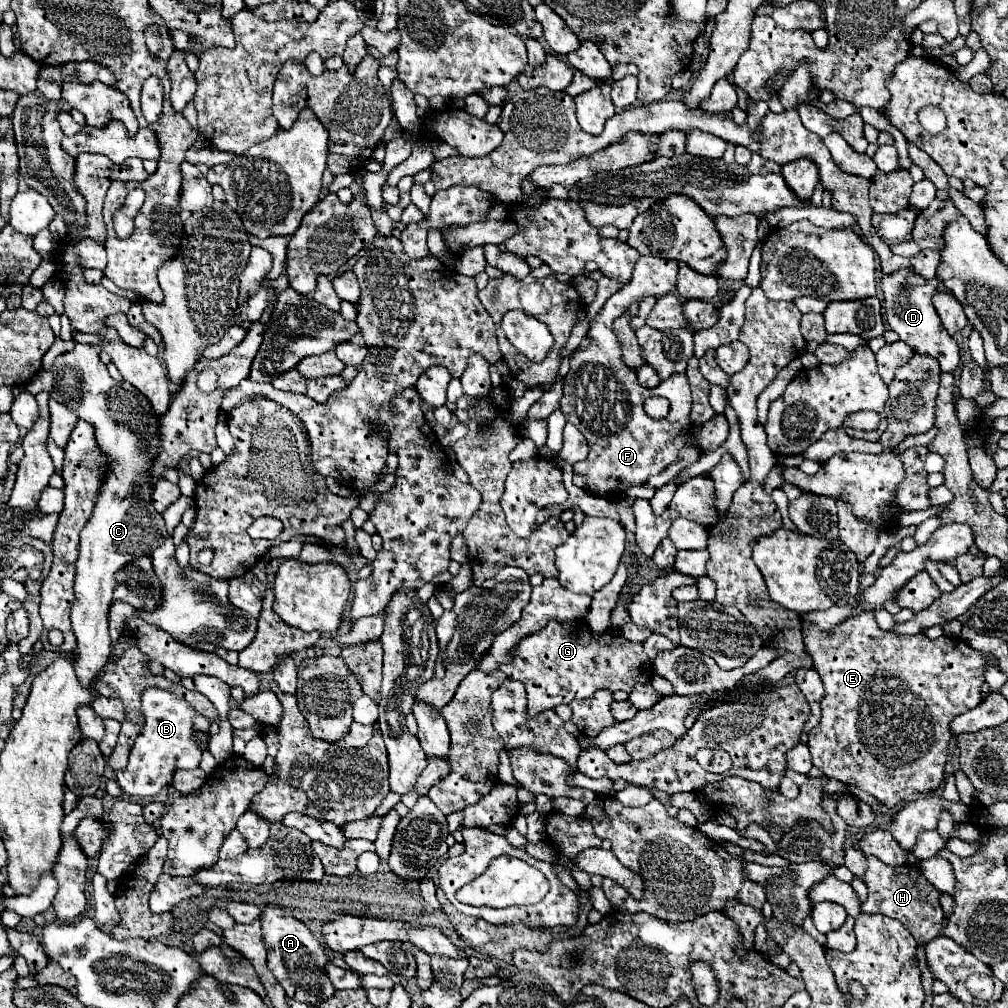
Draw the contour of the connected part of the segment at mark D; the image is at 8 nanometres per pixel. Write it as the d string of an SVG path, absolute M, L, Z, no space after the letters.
M906 268L906 270L896 270L892 274L884 274L880 280L880 288L884 294L884 316L886 316L890 330L894 330L900 336L900 340L908 344L914 352L934 356L942 372L954 372L960 362L958 344L944 330L936 314L936 308L932 304L932 296L938 292L940 280L922 278L914 268Z

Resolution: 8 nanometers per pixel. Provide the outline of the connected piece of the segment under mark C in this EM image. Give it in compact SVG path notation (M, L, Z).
M76 344L74 350L60 354L54 360L54 366L48 372L38 372L28 384L26 388L32 390L32 394L38 394L40 390L46 390L54 400L62 402L64 406L70 406L70 410L74 410L78 414L78 418L90 422L96 430L96 440L98 446L102 448L102 452L108 456L108 460L112 462L112 470L108 472L102 492L96 500L94 506L94 514L90 518L90 522L84 526L82 534L80 534L80 556L76 560L76 578L74 578L74 604L72 604L72 630L76 636L76 650L74 650L74 670L78 676L78 682L82 686L90 686L98 672L104 668L104 664L108 662L108 656L112 652L112 640L108 634L108 610L112 606L112 592L116 590L116 578L114 574L118 570L122 570L126 564L130 564L132 560L140 558L140 556L152 556L152 552L164 544L166 540L166 526L162 516L154 510L152 502L150 502L150 494L152 494L152 486L150 486L150 466L156 458L158 452L158 442L160 442L160 434L158 434L158 416L152 414L150 410L150 402L146 402L146 398L128 382L120 382L110 378L106 364L102 364L100 360L100 350L98 346L92 344Z

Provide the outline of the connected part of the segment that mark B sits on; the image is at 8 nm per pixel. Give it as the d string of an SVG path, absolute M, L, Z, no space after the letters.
M150 688L142 694L142 706L146 714L144 730L134 742L126 772L116 774L116 780L124 794L136 798L158 794L162 786L170 784L174 768L198 768L202 756L196 742L192 742L190 738L192 716L196 716L196 710L192 706L186 706L184 698L160 688Z

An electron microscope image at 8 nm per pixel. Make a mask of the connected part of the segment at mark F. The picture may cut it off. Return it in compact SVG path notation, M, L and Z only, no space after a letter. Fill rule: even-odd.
M640 256L634 272L632 272L632 280L614 296L610 296L602 308L602 312L598 312L596 320L590 324L588 330L588 338L594 342L592 346L586 348L578 348L576 354L570 358L570 372L564 378L564 386L562 386L562 400L560 400L560 412L566 416L566 420L570 424L574 424L588 440L590 452L588 458L574 464L574 484L582 490L586 490L588 494L594 496L602 496L602 498L610 498L612 496L620 496L624 494L628 488L632 486L642 486L648 482L650 476L660 474L662 470L666 470L670 464L678 462L680 456L680 448L684 448L690 438L692 438L692 428L690 426L690 408L692 408L692 396L690 396L690 386L686 382L686 374L673 374L662 382L662 386L658 388L642 388L638 386L636 374L634 370L630 370L620 356L620 344L614 338L612 332L612 322L614 318L622 316L624 308L628 308L632 302L640 302L644 296L660 296L660 294L668 294L674 290L674 282L676 282L676 274L678 274L678 262L674 260L662 260L662 258L654 258L654 256ZM648 396L664 396L670 400L670 414L662 420L652 420L650 416L646 416L642 402Z

